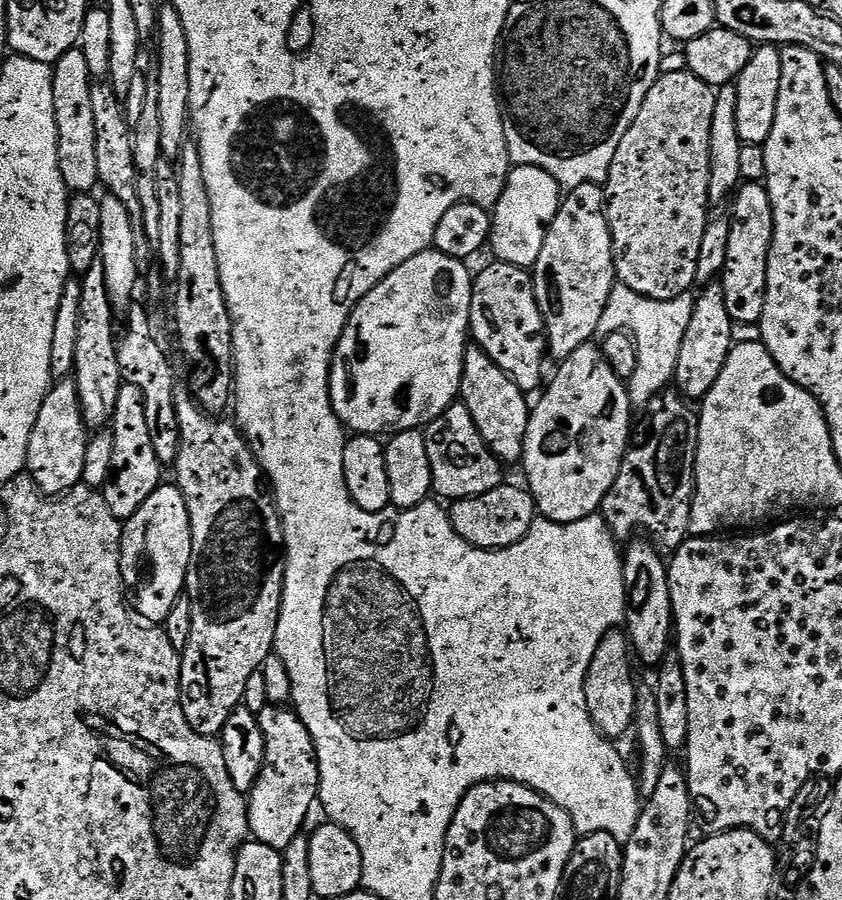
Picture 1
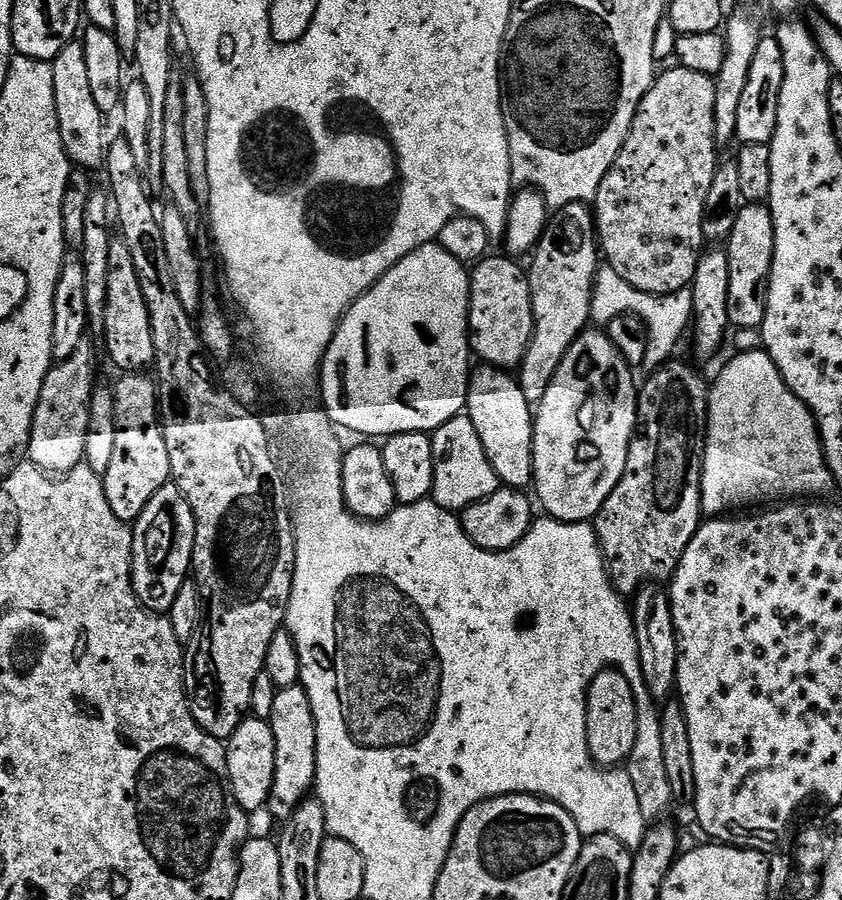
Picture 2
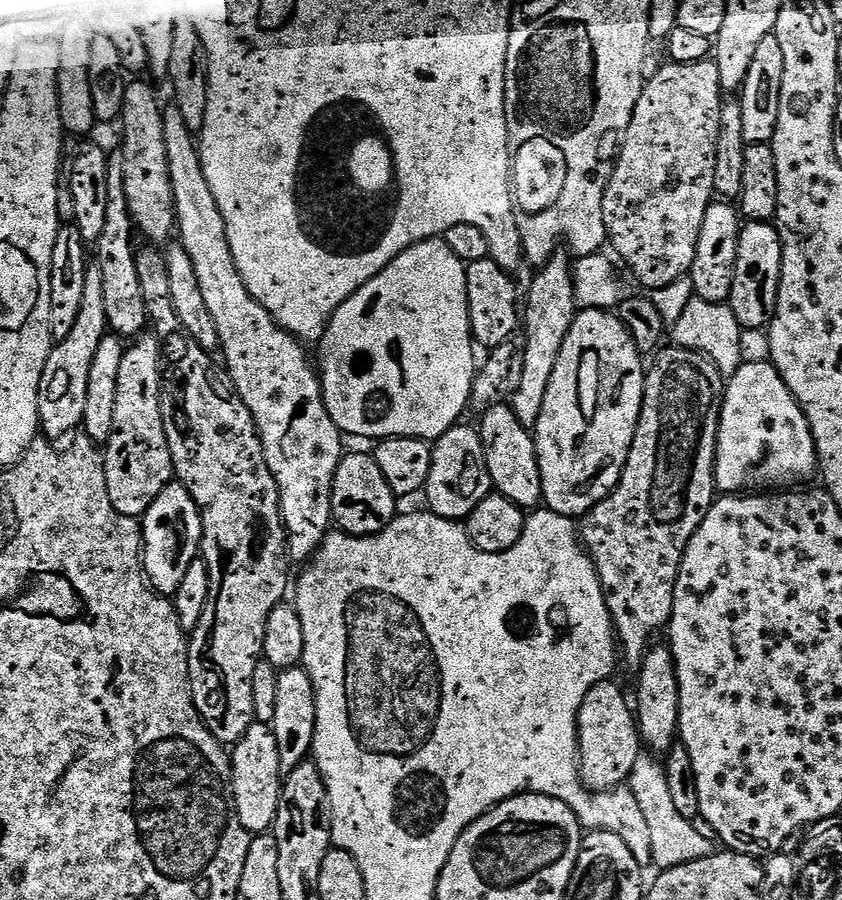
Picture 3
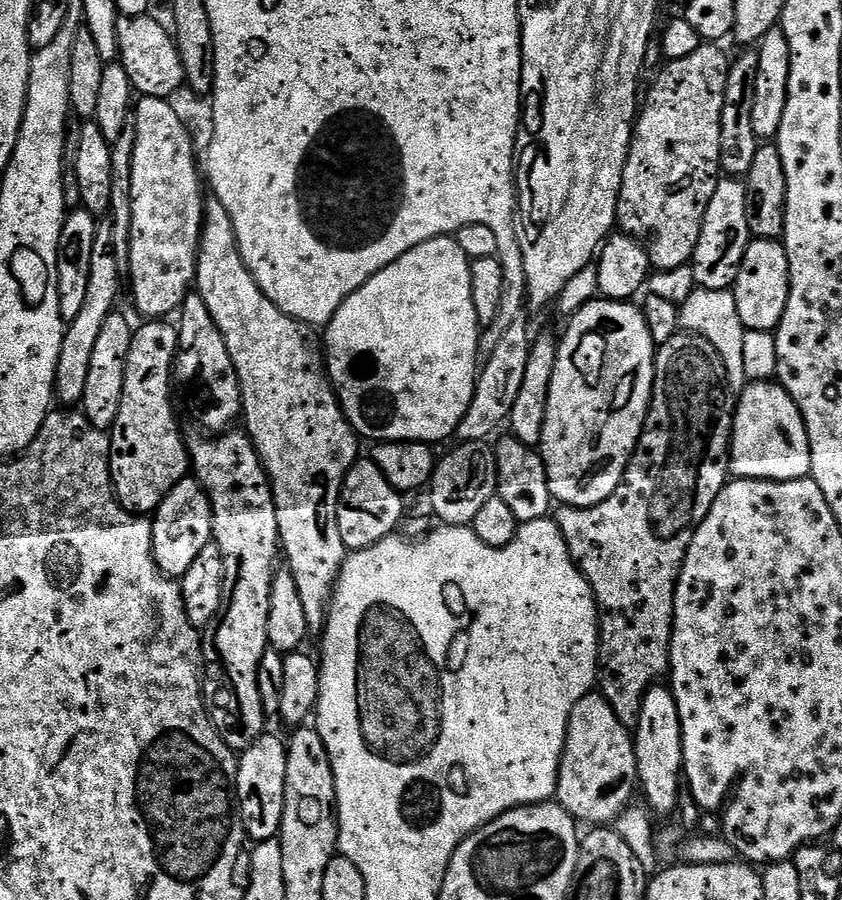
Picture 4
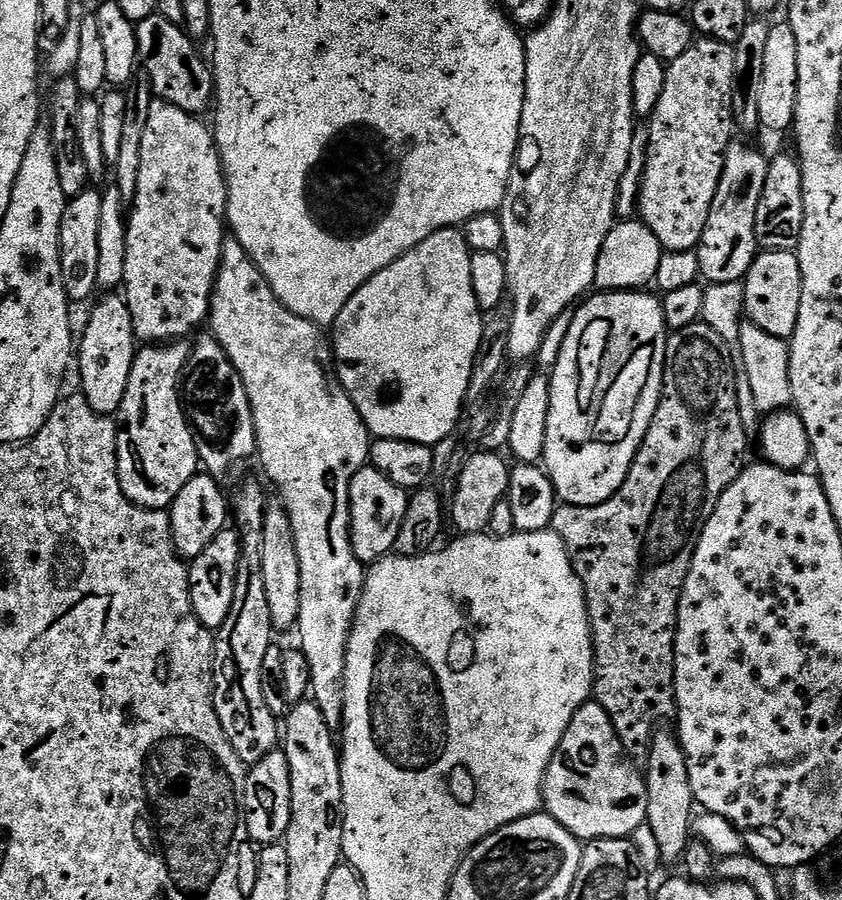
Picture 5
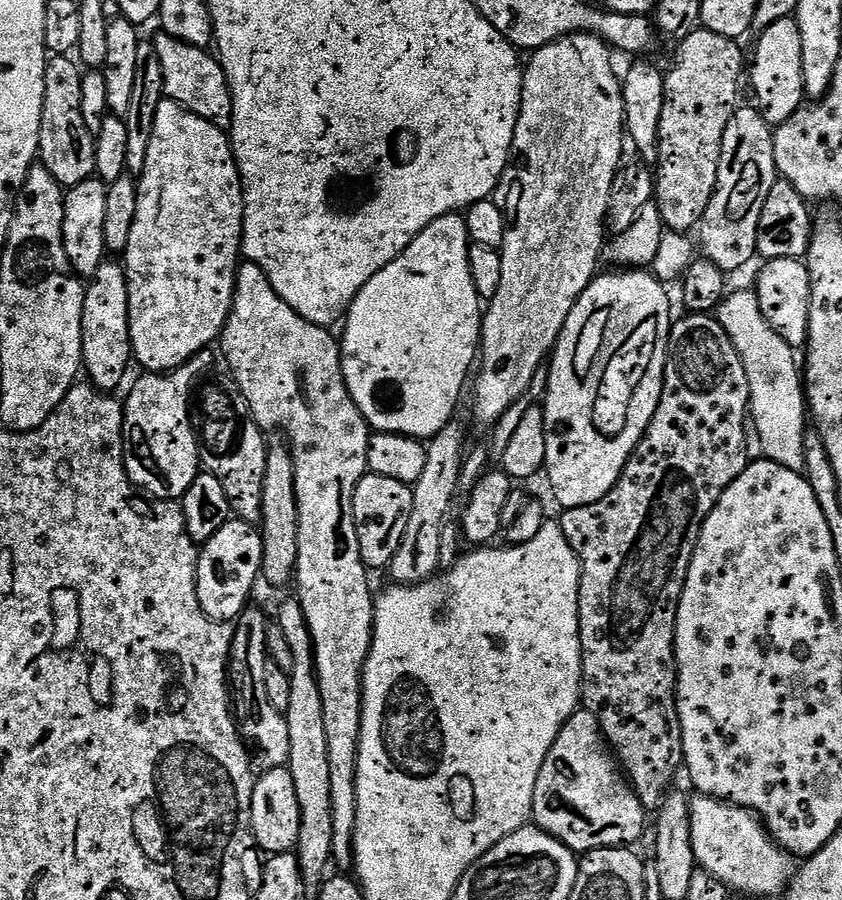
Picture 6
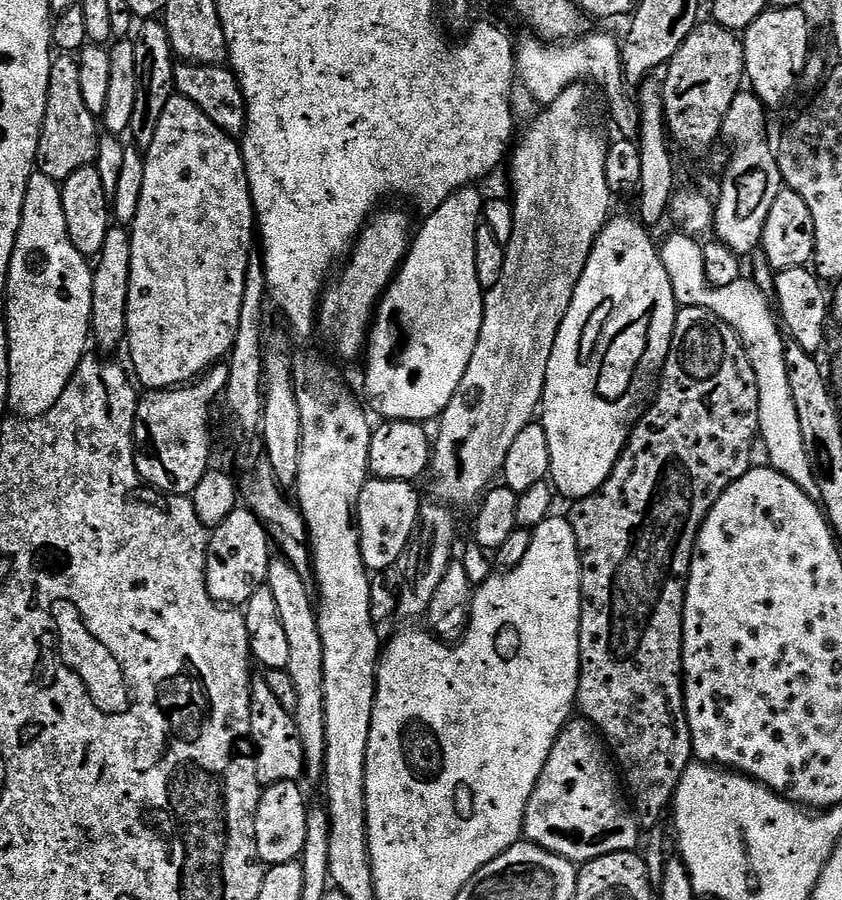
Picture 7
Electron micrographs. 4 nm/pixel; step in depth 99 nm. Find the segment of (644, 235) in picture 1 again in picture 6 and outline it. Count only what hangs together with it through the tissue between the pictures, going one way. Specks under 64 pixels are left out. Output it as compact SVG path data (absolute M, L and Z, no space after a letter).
M699 27L679 41L680 49L672 60L672 69L664 77L665 105L662 106L659 156L654 165L655 197L665 229L691 233L706 214L710 198L718 182L718 162L722 154L722 134L737 107L736 91L740 88L740 71L746 68L746 52L737 41L722 38L704 27Z

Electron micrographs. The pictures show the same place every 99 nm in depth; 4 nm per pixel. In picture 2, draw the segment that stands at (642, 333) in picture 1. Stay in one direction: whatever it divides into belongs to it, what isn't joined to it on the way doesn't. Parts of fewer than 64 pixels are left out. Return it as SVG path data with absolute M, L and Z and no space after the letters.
M604 266L597 271L596 284L592 287L592 318L591 323L596 326L607 326L614 318L618 318L623 312L633 312L635 316L641 316L648 327L648 353L646 365L655 370L661 364L667 364L677 355L676 347L684 336L684 331L689 331L694 320L692 307L694 298L691 287L683 288L674 296L659 296L658 294L646 294L646 290L638 290L618 274L615 266Z

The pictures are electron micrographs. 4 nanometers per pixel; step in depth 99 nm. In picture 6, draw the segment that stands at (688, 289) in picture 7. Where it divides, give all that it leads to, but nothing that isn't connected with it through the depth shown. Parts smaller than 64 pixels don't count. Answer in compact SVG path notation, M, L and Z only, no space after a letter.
M729 291L718 309L718 319L726 330L734 350L742 358L746 378L750 386L748 407L750 419L758 426L759 438L765 460L778 462L790 470L803 473L804 470L804 434L806 431L806 397L802 368L796 364L797 353L766 322L762 306L758 306L755 291Z

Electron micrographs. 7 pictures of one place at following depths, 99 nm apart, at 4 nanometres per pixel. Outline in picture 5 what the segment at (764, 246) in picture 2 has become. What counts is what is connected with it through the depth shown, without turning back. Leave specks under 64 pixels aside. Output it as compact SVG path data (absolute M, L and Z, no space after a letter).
M761 251L742 283L744 311L750 323L780 340L791 340L794 326L798 326L798 305L802 303L802 270L795 252Z

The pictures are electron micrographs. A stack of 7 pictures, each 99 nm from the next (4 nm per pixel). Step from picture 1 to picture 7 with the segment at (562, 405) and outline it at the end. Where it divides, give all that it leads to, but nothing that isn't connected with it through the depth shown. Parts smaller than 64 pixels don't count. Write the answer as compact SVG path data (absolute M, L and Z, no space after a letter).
M636 218L633 220L609 219L594 242L592 253L586 262L586 270L582 270L582 278L578 278L578 286L574 290L570 310L566 310L566 318L562 318L558 338L554 338L554 350L550 354L550 362L546 366L546 382L542 397L542 416L544 412L542 423L546 430L546 442L550 442L550 480L559 495L561 492L562 495L569 496L569 501L575 502L597 492L606 482L606 478L610 478L620 457L620 452L624 448L624 443L628 441L628 435L632 433L636 421L642 415L642 409L649 403L650 397L657 387L658 373L668 361L677 311L678 305L674 298L674 290L670 286L670 274L666 274L666 266L662 266L660 249L657 241L653 240L651 231Z

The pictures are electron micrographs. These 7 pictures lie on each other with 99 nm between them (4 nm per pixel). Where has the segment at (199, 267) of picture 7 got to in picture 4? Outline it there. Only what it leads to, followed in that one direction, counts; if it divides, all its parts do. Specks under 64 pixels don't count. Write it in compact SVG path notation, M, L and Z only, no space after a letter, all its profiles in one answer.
M140 96L134 104L134 123L136 125L136 137L134 138L134 162L132 163L132 173L130 174L130 194L132 195L133 221L130 227L130 254L129 268L126 273L127 279L132 279L132 300L136 303L138 311L144 318L168 318L177 311L189 293L193 291L196 278L196 263L200 253L200 235L204 229L204 206L206 203L206 188L202 183L202 168L196 165L196 148L192 145L192 136L188 133L188 128L184 125L184 120L171 108L171 103L162 98L153 96Z

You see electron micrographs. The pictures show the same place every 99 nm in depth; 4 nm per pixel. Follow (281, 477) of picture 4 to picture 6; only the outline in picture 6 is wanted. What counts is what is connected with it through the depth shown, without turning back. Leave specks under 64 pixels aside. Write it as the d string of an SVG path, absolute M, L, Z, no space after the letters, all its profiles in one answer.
M251 262L241 263L236 269L236 289L232 299L232 309L224 323L224 330L220 334L219 347L224 347L224 356L228 359L227 371L240 388L241 394L245 396L248 403L249 414L257 426L265 433L271 434L275 428L284 431L283 439L292 449L292 461L294 462L294 478L296 479L296 493L298 494L298 562L294 573L295 587L300 587L298 599L302 610L306 614L306 622L310 626L312 635L312 649L316 659L316 681L318 690L322 694L322 722L326 722L326 751L330 753L330 802L332 803L332 817L334 818L334 842L332 843L332 859L338 865L353 863L352 839L354 838L354 826L356 825L356 767L358 766L358 746L360 745L360 731L362 730L362 702L364 701L364 663L368 657L368 651L372 645L372 618L374 615L374 592L368 589L369 569L364 566L364 559L358 546L358 530L352 513L352 499L358 482L368 472L368 438L370 429L366 418L358 410L354 398L350 398L350 390L344 381L344 371L340 361L339 339L329 329L318 326L314 322L306 322L270 286L270 278L257 264Z

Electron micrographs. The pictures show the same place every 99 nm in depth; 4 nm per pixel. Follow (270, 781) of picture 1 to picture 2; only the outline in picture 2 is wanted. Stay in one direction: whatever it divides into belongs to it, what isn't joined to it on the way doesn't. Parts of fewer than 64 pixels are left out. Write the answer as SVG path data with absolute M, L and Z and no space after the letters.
M299 684L279 689L267 722L274 732L274 786L266 808L277 822L283 822L290 819L302 801L309 799L316 782L316 723L306 690Z

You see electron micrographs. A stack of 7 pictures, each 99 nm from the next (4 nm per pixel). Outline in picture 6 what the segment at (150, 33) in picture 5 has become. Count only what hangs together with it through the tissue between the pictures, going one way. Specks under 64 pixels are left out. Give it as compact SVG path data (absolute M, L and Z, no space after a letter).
M157 36L154 47L158 54L158 62L162 66L165 97L206 118L206 122L227 129L232 123L232 95L219 59L211 51L195 48L173 36Z

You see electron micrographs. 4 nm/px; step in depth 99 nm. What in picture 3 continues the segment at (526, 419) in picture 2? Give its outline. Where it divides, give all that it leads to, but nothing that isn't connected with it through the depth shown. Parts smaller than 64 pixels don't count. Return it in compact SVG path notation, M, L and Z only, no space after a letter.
M507 403L493 406L479 420L478 431L486 450L486 466L490 470L493 489L499 495L510 498L510 502L519 508L535 509L542 500L542 474L536 457L535 435Z

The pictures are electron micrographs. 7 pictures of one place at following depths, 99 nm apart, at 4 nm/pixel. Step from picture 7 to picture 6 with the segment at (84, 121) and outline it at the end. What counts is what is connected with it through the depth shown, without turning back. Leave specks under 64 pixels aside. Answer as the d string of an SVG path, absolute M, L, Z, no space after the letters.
M71 55L52 56L44 75L46 94L42 102L42 126L38 130L38 164L39 167L50 170L54 182L58 182L60 187L65 190L72 188L78 182L86 182L96 176L96 138L86 128L85 119L82 118L84 75L81 65Z

